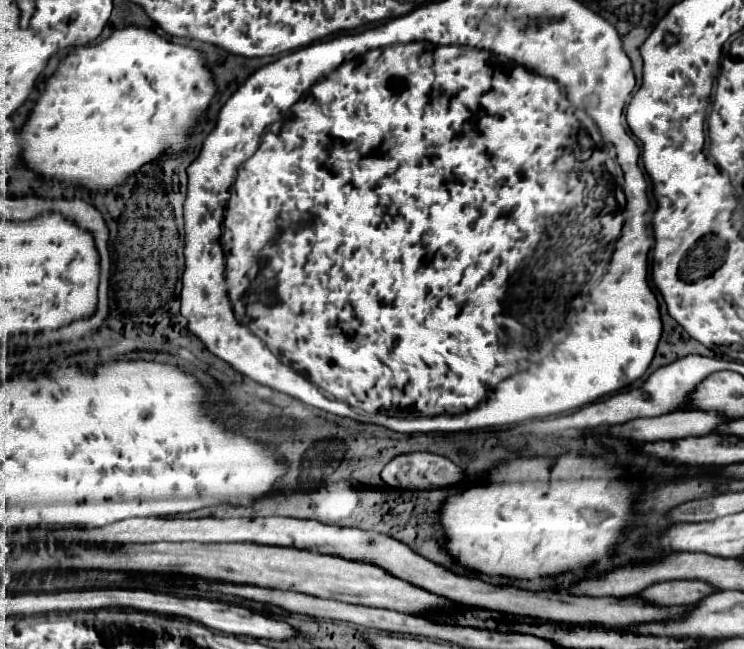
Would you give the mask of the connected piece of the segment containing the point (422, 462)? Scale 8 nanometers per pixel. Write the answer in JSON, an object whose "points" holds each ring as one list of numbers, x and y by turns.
{"points":[[407,453,393,457,383,473,383,481,397,489,441,489,463,479,463,471,449,459,433,453]]}

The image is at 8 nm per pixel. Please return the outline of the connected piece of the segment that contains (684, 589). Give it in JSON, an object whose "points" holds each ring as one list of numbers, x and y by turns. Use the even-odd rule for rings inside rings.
{"points":[[677,579,677,581,663,581,647,587,639,595,651,603,661,605,689,605,705,599,711,593,717,593,719,589,713,587,707,581,699,579]]}

